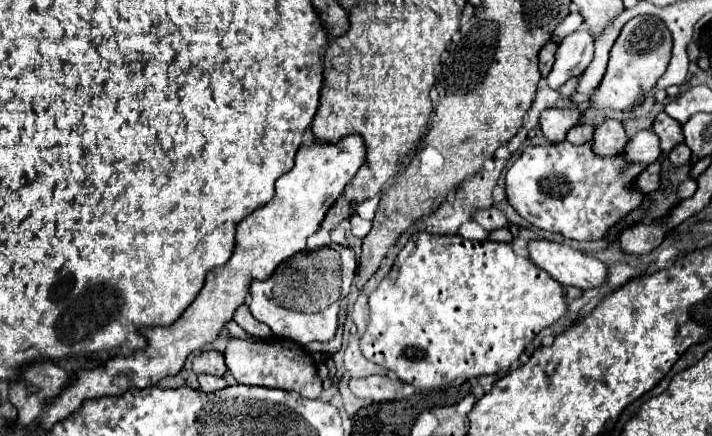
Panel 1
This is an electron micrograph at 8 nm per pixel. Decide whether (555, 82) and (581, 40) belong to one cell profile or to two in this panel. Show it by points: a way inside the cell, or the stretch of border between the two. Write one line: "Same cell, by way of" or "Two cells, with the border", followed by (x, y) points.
Same cell, by way of (569, 62)

